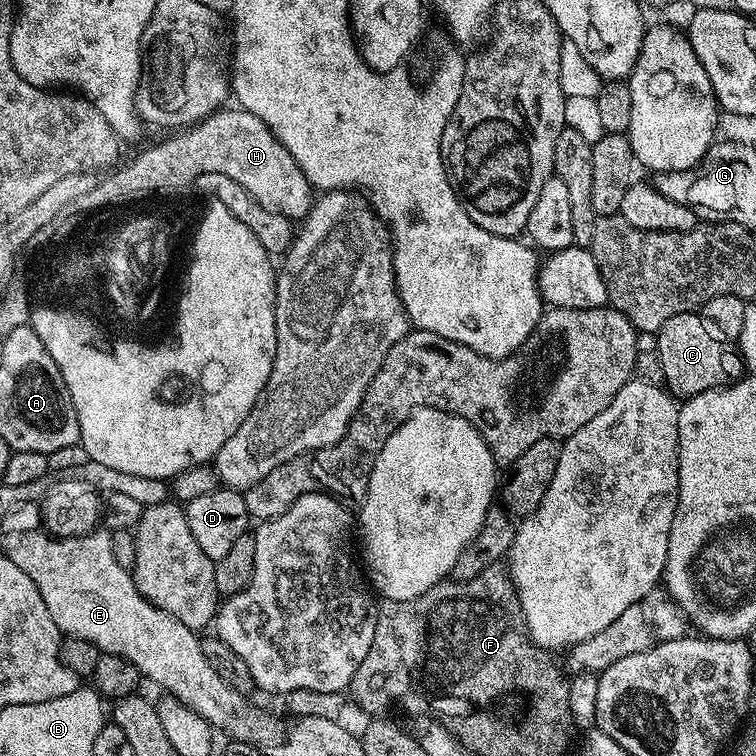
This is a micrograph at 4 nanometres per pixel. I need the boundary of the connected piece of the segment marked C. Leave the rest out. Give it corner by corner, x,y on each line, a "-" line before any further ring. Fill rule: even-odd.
699,311
674,314
660,327
658,354
661,355
664,384
676,398
697,396
706,390
726,388
744,379
746,369
739,347
733,342
718,342
706,331

